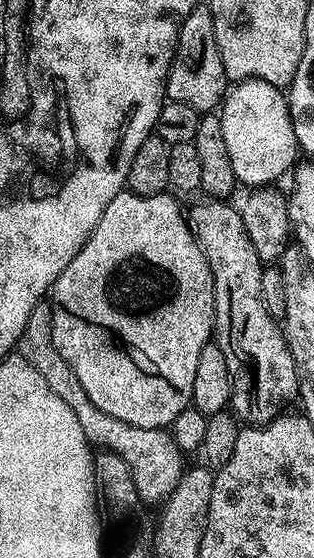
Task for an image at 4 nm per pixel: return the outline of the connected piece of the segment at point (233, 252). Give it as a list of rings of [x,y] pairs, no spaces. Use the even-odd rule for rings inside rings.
[[[227,200],[203,201],[207,202],[199,202],[192,210],[188,209],[185,217],[213,272],[213,338],[216,343],[225,343],[227,351],[231,377],[230,409],[236,419],[252,426],[261,426],[279,417],[284,409],[283,402],[296,397],[297,375],[293,358],[280,330],[280,323],[271,318],[269,312],[265,312],[265,304],[261,304],[261,276],[265,266],[259,261],[253,240],[249,240],[249,232],[245,232],[238,209],[234,205],[231,207]]]

